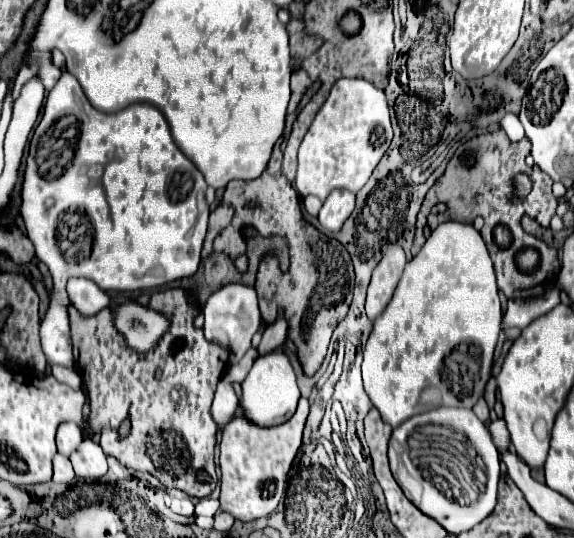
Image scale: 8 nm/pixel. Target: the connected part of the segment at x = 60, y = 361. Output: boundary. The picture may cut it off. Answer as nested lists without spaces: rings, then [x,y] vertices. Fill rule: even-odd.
[[[61,67],[62,77],[56,87],[46,95],[42,121],[33,131],[26,158],[26,173],[22,185],[22,217],[30,241],[34,243],[36,257],[50,269],[54,289],[50,295],[48,311],[40,323],[40,340],[48,365],[72,367],[70,345],[70,321],[67,307],[71,301],[66,292],[68,277],[92,279],[104,291],[136,291],[152,289],[176,281],[180,277],[192,277],[200,265],[200,245],[208,227],[208,203],[202,197],[206,181],[196,165],[184,157],[170,135],[168,121],[150,103],[134,103],[118,113],[102,113],[90,105],[82,93],[80,83]],[[74,115],[79,121],[79,136],[72,167],[58,179],[44,179],[38,173],[36,151],[40,137],[59,118]]]

